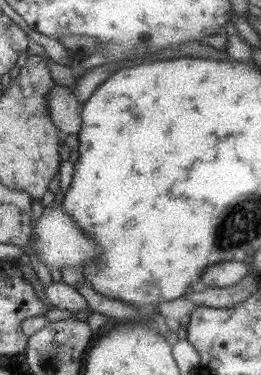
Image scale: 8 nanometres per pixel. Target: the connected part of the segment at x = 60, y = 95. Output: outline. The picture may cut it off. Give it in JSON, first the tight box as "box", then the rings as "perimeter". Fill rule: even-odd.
{"box":[46,85,81,135],"perimeter":[[[55,85],[46,95],[50,122],[66,135],[77,134],[81,127],[81,107],[66,87]]]}

